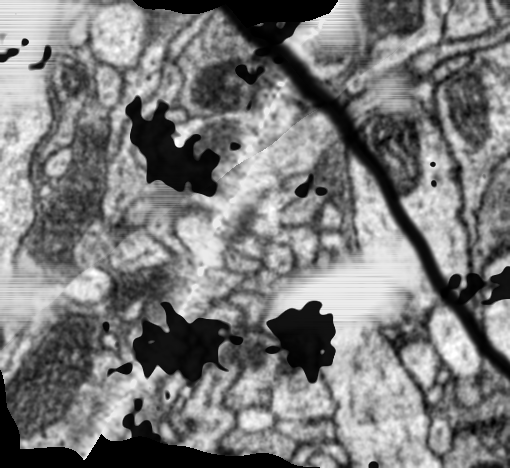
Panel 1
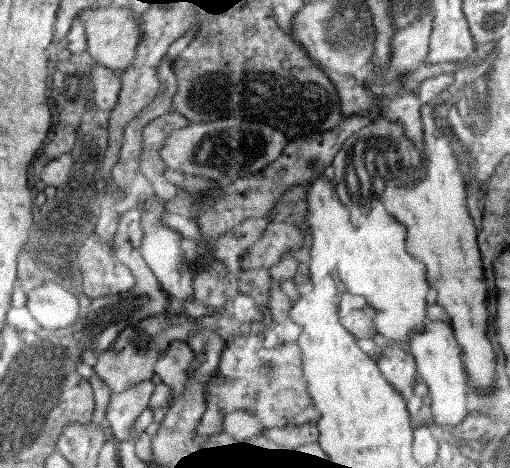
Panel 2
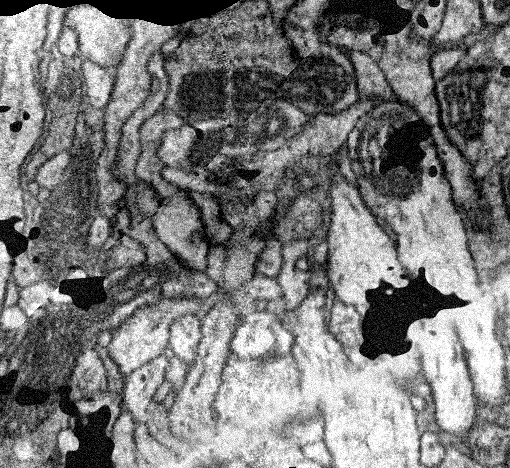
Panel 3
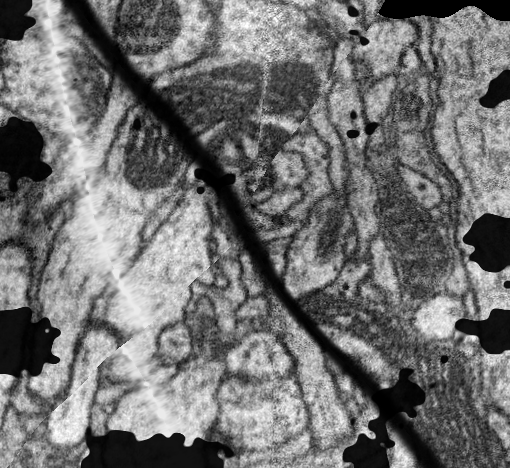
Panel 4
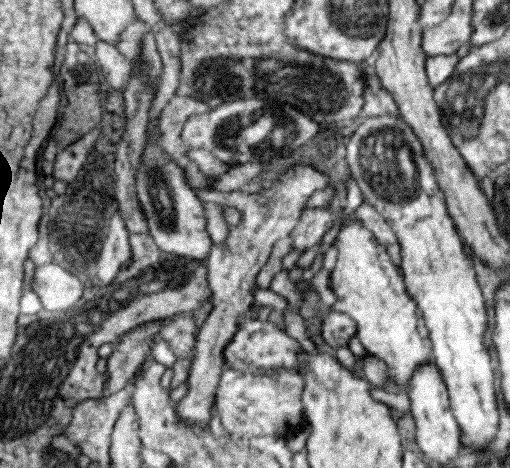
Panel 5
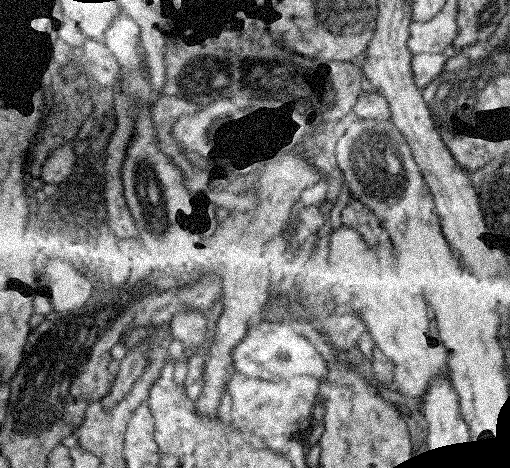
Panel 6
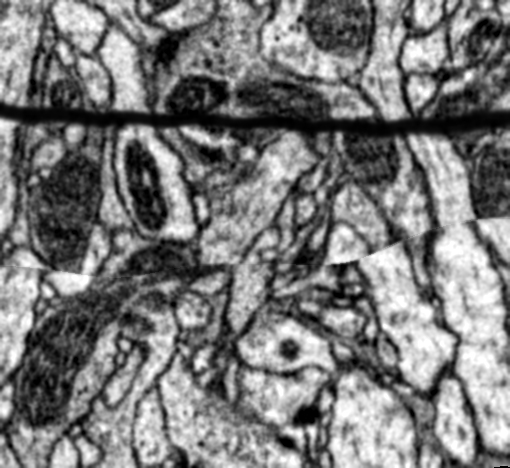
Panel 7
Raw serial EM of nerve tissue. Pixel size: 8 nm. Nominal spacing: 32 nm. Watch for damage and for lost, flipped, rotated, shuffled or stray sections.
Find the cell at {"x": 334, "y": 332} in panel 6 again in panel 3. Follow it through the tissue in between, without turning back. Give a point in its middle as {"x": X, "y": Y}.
{"x": 345, "y": 326}

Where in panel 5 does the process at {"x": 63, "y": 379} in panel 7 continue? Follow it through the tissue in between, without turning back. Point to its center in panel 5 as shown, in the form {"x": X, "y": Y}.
{"x": 53, "y": 367}

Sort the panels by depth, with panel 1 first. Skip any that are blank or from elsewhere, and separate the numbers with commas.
1, 2, 3, 4, 5, 6, 7

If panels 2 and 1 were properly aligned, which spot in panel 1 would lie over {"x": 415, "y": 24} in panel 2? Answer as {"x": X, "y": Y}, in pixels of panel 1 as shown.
{"x": 401, "y": 26}

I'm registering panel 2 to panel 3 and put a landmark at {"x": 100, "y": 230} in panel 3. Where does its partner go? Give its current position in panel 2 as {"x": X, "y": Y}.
{"x": 106, "y": 231}

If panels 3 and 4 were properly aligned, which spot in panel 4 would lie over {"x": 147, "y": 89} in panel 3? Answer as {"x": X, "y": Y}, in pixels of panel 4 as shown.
{"x": 327, "y": 107}

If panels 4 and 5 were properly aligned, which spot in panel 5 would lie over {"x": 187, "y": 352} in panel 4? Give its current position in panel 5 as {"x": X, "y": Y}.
{"x": 329, "y": 339}

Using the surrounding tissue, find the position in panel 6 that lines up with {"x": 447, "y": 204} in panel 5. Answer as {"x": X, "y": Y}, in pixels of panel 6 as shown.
{"x": 435, "y": 203}

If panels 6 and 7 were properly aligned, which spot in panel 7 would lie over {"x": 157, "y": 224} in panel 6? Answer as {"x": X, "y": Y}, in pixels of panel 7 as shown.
{"x": 151, "y": 215}

